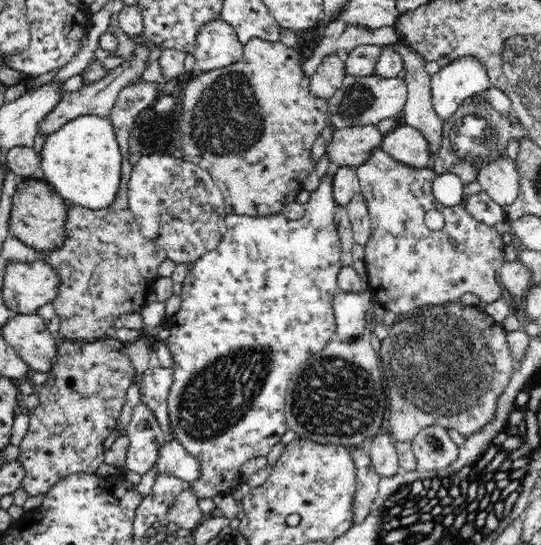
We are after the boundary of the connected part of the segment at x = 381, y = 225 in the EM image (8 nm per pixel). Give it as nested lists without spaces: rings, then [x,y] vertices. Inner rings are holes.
[[[380,147],[364,164],[355,167],[356,175],[360,179],[361,193],[366,199],[368,214],[370,216],[370,236],[365,246],[365,272],[368,275],[369,291],[373,294],[375,302],[381,304],[386,310],[392,310],[399,317],[414,312],[425,305],[442,305],[459,301],[466,292],[476,294],[480,300],[494,302],[504,298],[504,287],[498,282],[498,270],[504,262],[502,257],[502,236],[494,226],[478,221],[468,213],[464,202],[444,206],[433,195],[433,180],[439,175],[433,167],[416,169],[408,167],[389,156]],[[428,210],[438,210],[445,218],[444,227],[440,230],[430,230],[424,222]]]

